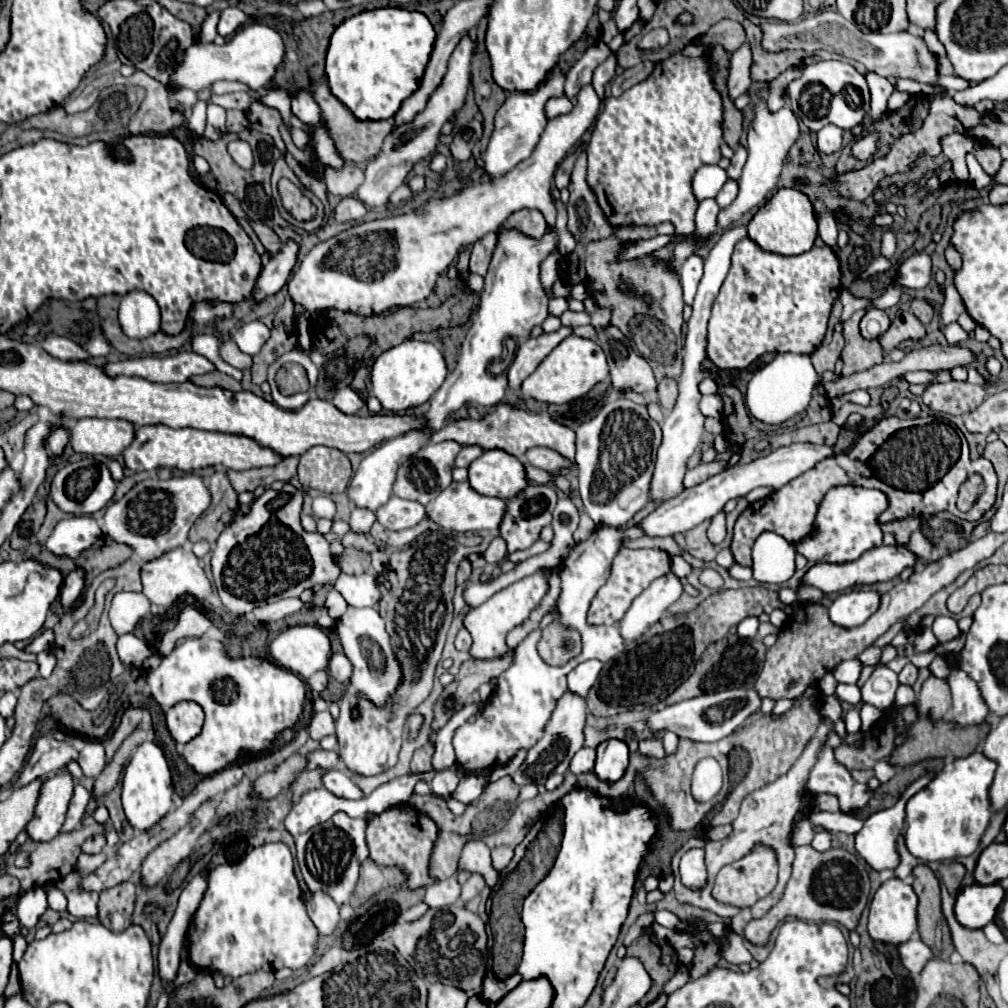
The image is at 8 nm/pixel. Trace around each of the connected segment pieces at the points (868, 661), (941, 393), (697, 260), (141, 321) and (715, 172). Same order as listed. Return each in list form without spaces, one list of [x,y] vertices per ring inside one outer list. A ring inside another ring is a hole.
[[[876,646],[866,648],[858,658],[860,658],[860,662],[862,662],[864,666],[872,666],[872,664],[876,664],[878,658],[880,658],[880,648],[876,648]]]
[[[932,382],[924,388],[922,404],[934,412],[962,416],[976,410],[984,398],[986,390],[982,386],[972,386],[970,382]]]
[[[692,254],[682,270],[680,270],[680,282],[682,282],[682,290],[684,290],[684,302],[692,304],[694,302],[694,294],[698,288],[698,282],[702,278],[702,266],[704,266],[704,258],[700,254]]]
[[[128,292],[122,296],[118,320],[128,338],[148,338],[160,330],[160,308],[148,292]]]
[[[702,166],[694,176],[694,196],[698,200],[714,198],[728,180],[728,174],[720,166]]]

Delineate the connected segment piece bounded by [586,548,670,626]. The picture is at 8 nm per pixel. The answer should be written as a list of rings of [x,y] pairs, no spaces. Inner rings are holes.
[[[620,548],[616,558],[612,560],[612,570],[606,580],[606,584],[598,590],[594,596],[590,610],[588,610],[588,624],[590,626],[600,626],[600,624],[618,624],[620,618],[626,614],[630,608],[632,600],[640,596],[652,580],[658,576],[664,576],[670,572],[670,556],[664,550],[628,550]]]

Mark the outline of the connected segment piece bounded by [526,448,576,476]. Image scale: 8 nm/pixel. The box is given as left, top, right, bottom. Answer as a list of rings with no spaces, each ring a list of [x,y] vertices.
[[[532,448],[526,454],[528,462],[536,468],[542,468],[546,472],[556,472],[556,470],[570,470],[570,476],[576,476],[576,466],[572,462],[568,462],[568,458],[564,458],[562,454],[558,454],[556,450],[550,448]]]

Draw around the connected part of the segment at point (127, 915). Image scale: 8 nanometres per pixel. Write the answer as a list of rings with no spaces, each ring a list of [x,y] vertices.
[[[122,882],[110,890],[100,892],[100,902],[98,902],[100,924],[104,924],[114,932],[126,930],[130,926],[134,910],[134,898],[136,898],[134,882]]]

